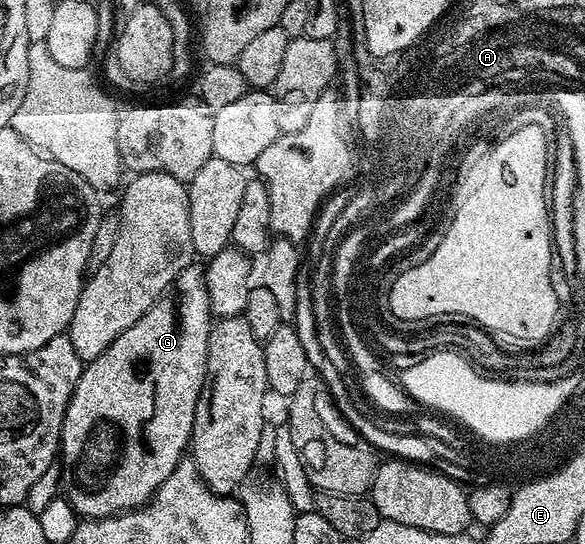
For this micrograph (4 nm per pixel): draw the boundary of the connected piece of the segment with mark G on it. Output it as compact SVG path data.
M197 263L187 265L181 275L177 277L167 293L159 298L129 331L121 331L117 339L113 339L111 346L97 359L86 362L83 367L83 374L69 399L69 407L65 411L63 426L59 432L59 452L61 465L63 461L63 489L62 496L83 519L98 519L101 517L112 517L115 513L126 513L128 509L137 509L140 505L146 505L151 500L152 495L173 475L173 471L184 460L191 443L191 433L194 425L194 411L197 409L198 397L201 395L203 380L206 377L206 349L209 343L209 335L213 324L213 314L211 311L211 300L208 295L206 272L204 268Z

